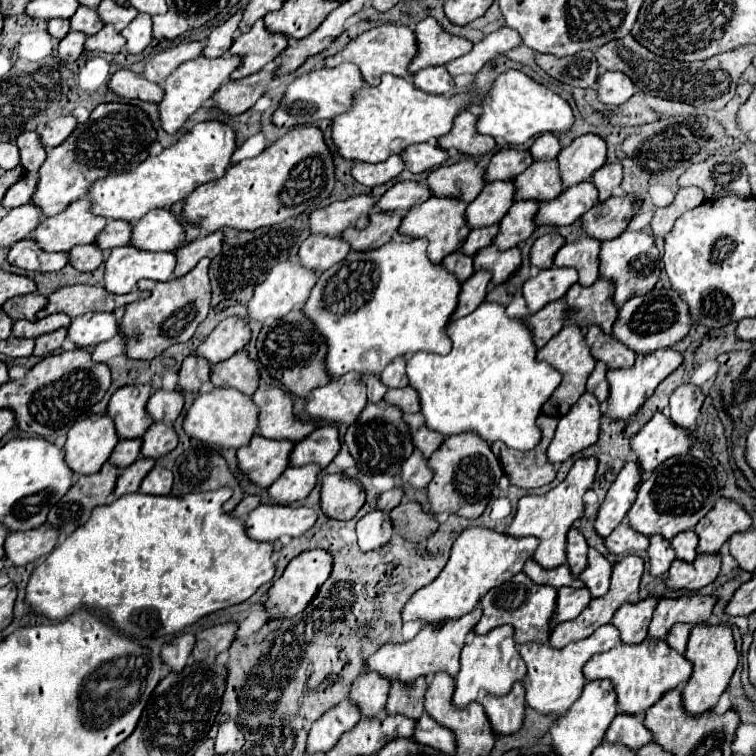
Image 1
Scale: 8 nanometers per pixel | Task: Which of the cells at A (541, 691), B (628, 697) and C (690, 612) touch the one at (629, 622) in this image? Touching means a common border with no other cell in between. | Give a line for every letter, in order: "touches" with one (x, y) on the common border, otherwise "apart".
A: touches (617, 631)
B: touches (634, 643)
C: touches (651, 618)

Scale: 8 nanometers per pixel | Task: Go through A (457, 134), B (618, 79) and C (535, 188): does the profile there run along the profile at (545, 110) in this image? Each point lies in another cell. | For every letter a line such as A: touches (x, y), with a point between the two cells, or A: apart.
A: touches (482, 133)
B: apart
C: apart

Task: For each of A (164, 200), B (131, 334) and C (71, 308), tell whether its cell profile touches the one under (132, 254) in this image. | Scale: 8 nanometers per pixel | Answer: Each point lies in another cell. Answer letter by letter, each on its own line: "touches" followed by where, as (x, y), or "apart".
A: apart
B: touches (152, 279)
C: touches (112, 293)

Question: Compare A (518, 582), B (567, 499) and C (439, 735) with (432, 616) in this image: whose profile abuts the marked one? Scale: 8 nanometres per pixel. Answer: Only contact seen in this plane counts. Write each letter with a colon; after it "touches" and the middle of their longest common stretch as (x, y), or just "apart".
A: touches (497, 585)
B: touches (525, 536)
C: apart

